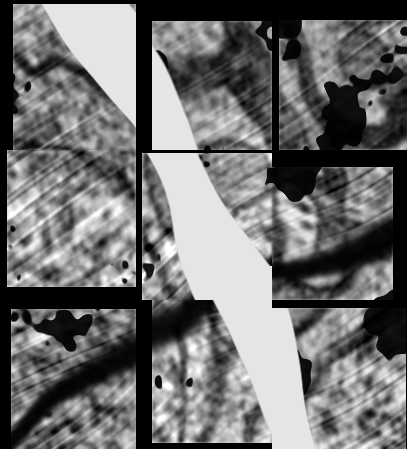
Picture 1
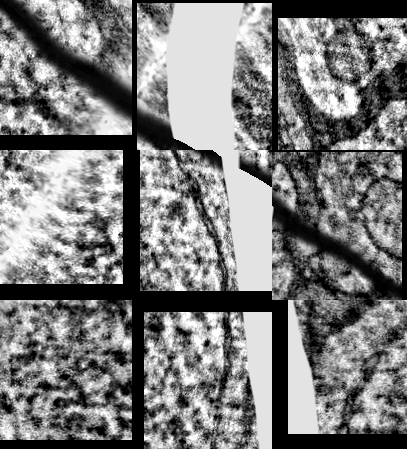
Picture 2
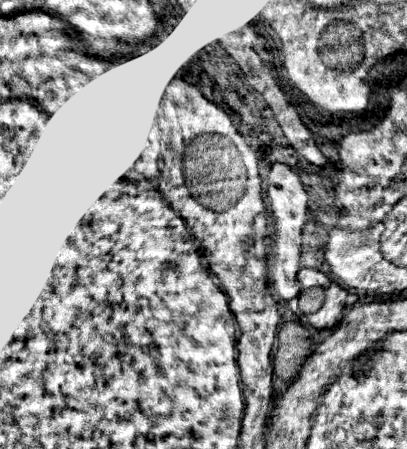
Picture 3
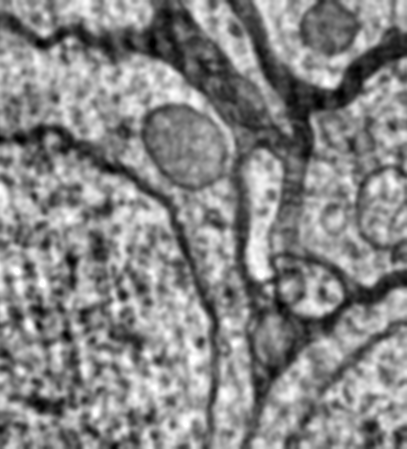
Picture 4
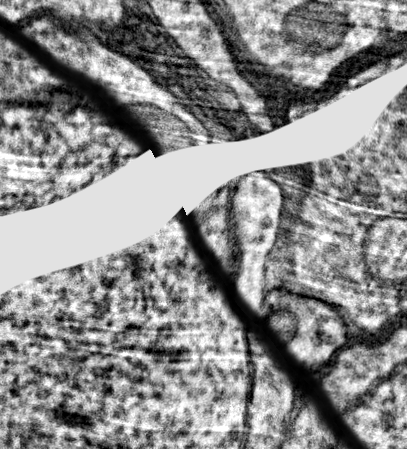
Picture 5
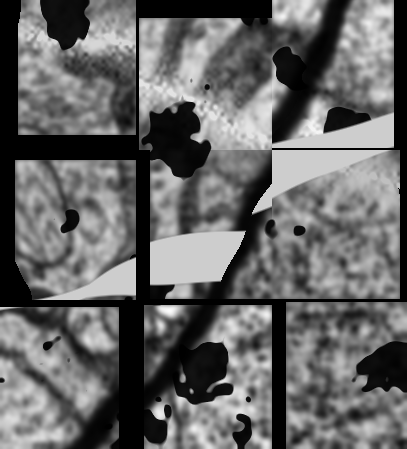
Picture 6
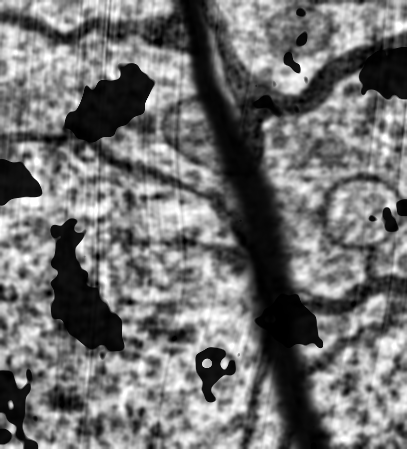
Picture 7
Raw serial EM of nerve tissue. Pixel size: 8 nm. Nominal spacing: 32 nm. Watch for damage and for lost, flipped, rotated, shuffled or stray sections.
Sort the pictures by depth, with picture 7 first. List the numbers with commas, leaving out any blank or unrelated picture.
7, 5, 4, 6, 1, 2, 3

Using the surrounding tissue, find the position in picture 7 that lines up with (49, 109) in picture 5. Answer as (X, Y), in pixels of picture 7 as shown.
(61, 142)

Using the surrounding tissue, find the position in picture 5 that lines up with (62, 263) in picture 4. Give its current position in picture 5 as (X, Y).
(96, 287)

